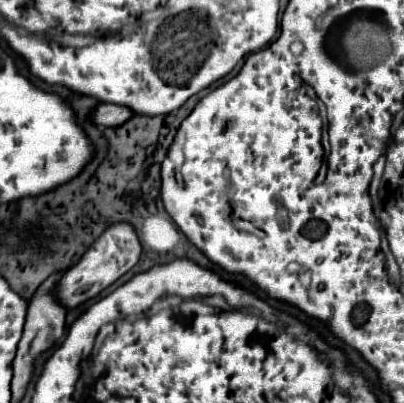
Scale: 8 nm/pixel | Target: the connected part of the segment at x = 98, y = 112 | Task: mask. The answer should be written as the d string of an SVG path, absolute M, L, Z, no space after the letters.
M100 103L92 109L92 123L94 125L104 125L104 127L116 127L116 125L124 123L124 119L130 119L132 115L134 113L128 111L128 107Z

